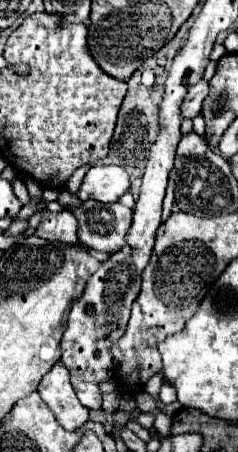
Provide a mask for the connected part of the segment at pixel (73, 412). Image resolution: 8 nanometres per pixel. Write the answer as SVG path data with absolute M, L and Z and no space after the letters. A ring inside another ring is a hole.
M57 362L51 372L43 376L43 382L39 382L37 392L53 410L65 430L75 430L89 420L89 410L75 396L75 390L69 382L69 372L63 362Z

